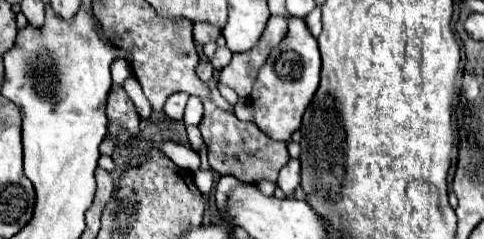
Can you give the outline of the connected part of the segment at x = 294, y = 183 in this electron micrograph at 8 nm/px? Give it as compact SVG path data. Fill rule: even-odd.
M290 158L289 165L285 165L283 171L279 173L277 185L283 189L285 197L293 197L293 191L300 185L300 172L300 161Z

